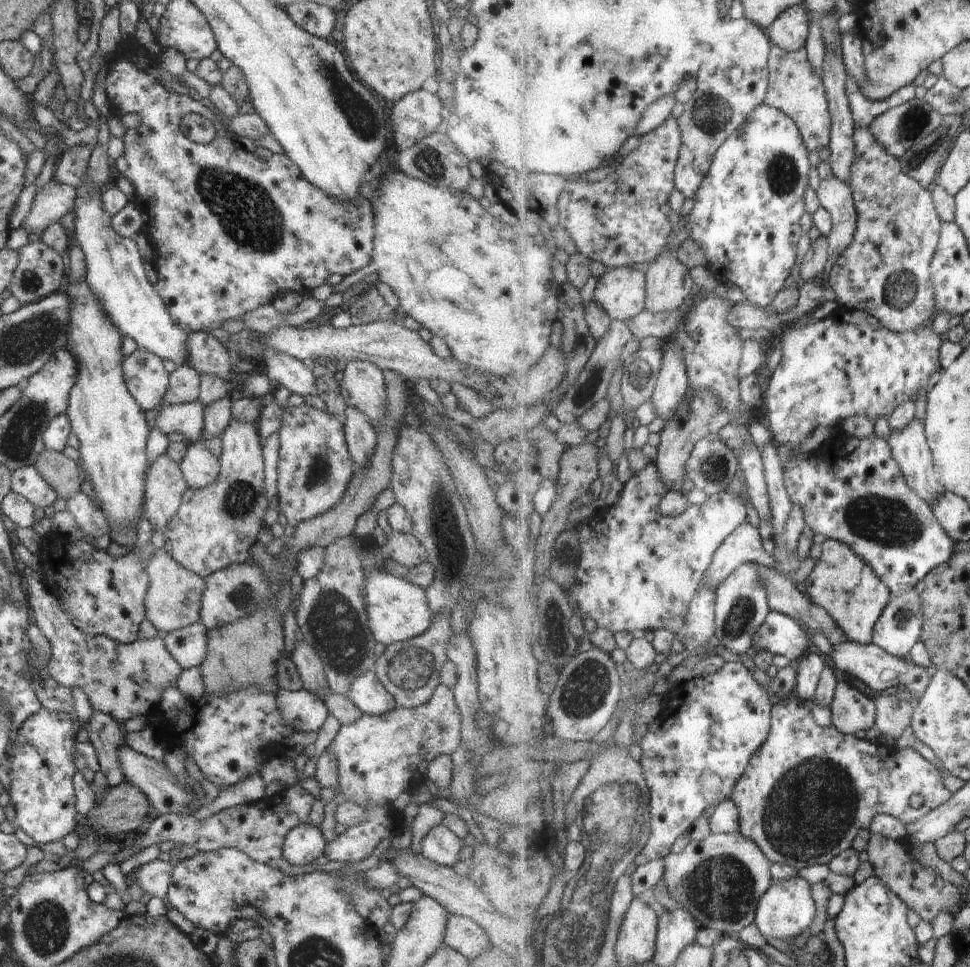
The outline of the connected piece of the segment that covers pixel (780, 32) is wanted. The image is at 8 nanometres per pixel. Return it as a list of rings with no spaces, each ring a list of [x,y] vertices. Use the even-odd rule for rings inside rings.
[[[805,4],[789,8],[768,31],[772,42],[784,50],[796,52],[808,44],[811,11]]]

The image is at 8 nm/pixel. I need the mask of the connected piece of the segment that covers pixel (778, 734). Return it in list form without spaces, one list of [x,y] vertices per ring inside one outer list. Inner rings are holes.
[[[801,699],[775,701],[771,736],[752,758],[733,796],[742,816],[741,830],[764,849],[773,863],[789,864],[798,870],[814,864],[829,865],[839,854],[852,849],[860,830],[871,830],[876,816],[896,816],[909,825],[952,800],[954,794],[944,785],[942,772],[914,747],[897,749],[842,732],[834,724],[820,726],[814,720],[812,706]],[[915,794],[924,798],[919,808],[912,806]]]

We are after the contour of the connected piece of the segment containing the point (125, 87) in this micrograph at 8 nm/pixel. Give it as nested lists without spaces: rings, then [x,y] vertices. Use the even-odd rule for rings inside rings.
[[[128,43],[126,44],[126,47],[120,47],[117,51],[112,53],[112,58],[109,61],[109,68],[106,76],[106,94],[107,94],[107,99],[111,105],[111,108],[113,111],[117,112],[118,114],[125,115],[125,114],[137,114],[138,116],[141,117],[141,122],[136,125],[134,129],[127,129],[124,136],[121,138],[122,141],[124,142],[124,152],[123,154],[115,160],[115,167],[118,172],[122,176],[125,176],[134,184],[134,188],[136,188],[136,206],[139,208],[139,210],[142,212],[142,220],[144,224],[142,225],[141,232],[146,234],[148,236],[148,240],[150,242],[154,242],[154,248],[152,248],[153,251],[153,257],[151,259],[151,264],[155,267],[156,272],[158,272],[158,279],[157,282],[154,283],[154,290],[156,290],[156,294],[160,296],[162,299],[162,302],[164,302],[164,306],[166,306],[166,310],[170,312],[170,316],[172,316],[172,320],[176,321],[176,324],[180,325],[180,328],[184,329],[184,332],[187,332],[188,334],[196,332],[196,331],[204,331],[204,332],[209,332],[209,330],[212,330],[212,328],[222,328],[222,324],[230,319],[234,320],[234,318],[238,318],[242,316],[243,314],[246,314],[248,311],[253,311],[256,310],[257,308],[260,308],[260,306],[264,305],[270,305],[270,304],[275,304],[279,305],[281,303],[282,299],[282,294],[288,294],[290,292],[298,292],[301,295],[309,294],[314,288],[318,288],[321,284],[324,284],[326,280],[332,276],[332,274],[342,274],[342,275],[348,275],[352,274],[354,272],[357,272],[359,275],[362,273],[363,268],[366,268],[372,260],[372,250],[373,250],[373,240],[374,240],[374,219],[373,219],[373,214],[371,211],[371,206],[370,206],[370,201],[364,198],[364,196],[358,196],[356,200],[352,200],[352,202],[340,202],[340,200],[334,200],[334,198],[328,198],[320,188],[314,188],[312,184],[308,182],[308,180],[304,180],[304,177],[300,174],[300,170],[296,168],[296,164],[292,162],[287,156],[285,155],[280,155],[280,154],[275,154],[272,153],[272,158],[269,161],[263,160],[258,158],[254,153],[250,153],[244,148],[241,148],[241,146],[237,143],[235,139],[228,138],[226,136],[226,127],[222,126],[220,124],[220,120],[216,118],[216,114],[214,114],[214,111],[210,107],[210,105],[202,105],[200,102],[196,102],[194,99],[191,99],[187,95],[181,95],[179,93],[175,92],[169,92],[166,90],[166,87],[162,86],[159,81],[152,76],[152,74],[148,74],[147,69],[142,69],[138,68],[136,64],[134,64],[133,59],[139,54],[141,51],[135,47],[133,43]],[[188,113],[196,113],[202,115],[204,118],[207,118],[208,120],[212,121],[212,124],[218,128],[218,136],[210,144],[198,144],[198,143],[193,143],[191,140],[188,140],[187,136],[184,136],[184,133],[181,131],[180,124],[181,124],[181,119],[183,116],[186,116]]]

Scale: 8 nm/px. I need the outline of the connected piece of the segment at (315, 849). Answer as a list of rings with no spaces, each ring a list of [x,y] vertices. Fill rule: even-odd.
[[[302,823],[285,836],[282,858],[296,866],[312,864],[314,860],[324,855],[325,844],[319,826]]]

